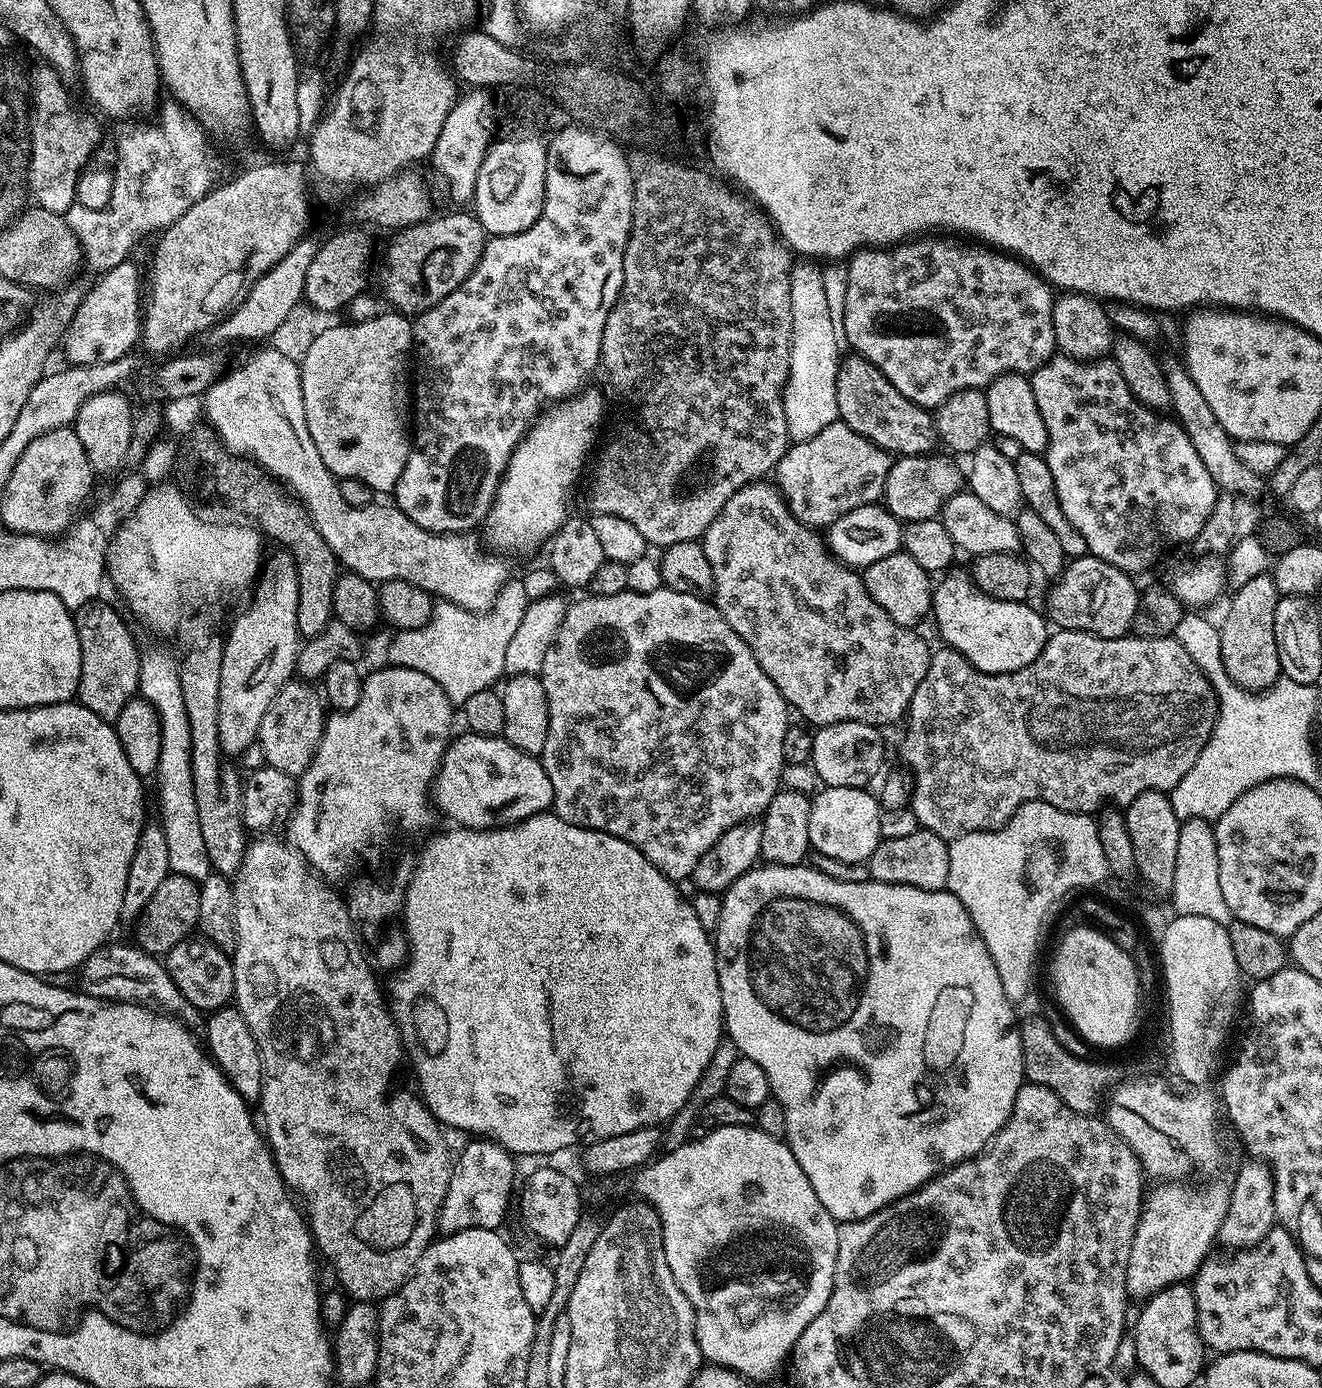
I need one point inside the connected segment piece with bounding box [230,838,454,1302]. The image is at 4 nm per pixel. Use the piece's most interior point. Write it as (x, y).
(369, 1159)

